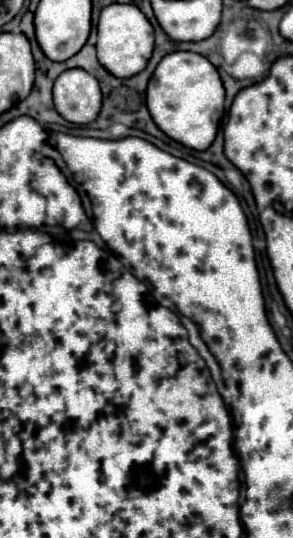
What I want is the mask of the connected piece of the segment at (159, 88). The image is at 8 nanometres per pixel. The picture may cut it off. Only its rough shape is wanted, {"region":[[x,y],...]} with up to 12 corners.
{"region":[[192,51],[168,53],[146,107],[170,139],[196,151],[224,111],[218,69]]}

